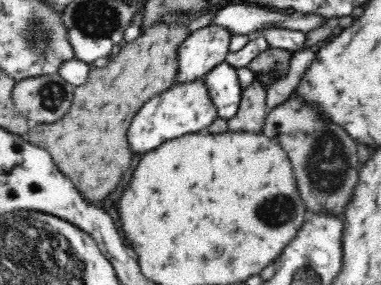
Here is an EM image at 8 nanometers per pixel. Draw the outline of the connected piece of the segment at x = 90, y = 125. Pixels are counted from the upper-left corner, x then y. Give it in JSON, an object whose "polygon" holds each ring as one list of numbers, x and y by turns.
{"polygon":[[188,21,153,23,151,27,143,31,140,37,116,48,108,60,91,68,86,83,75,88,72,107,60,121,46,125,46,127,44,124,31,124,24,137,42,149,48,149,52,153,56,167,74,181,74,185,84,197,88,197,94,203,104,199,108,193,116,189,122,175,130,169,132,151,128,149,126,131,128,131,128,125,134,113,138,112,138,109,152,97,162,93,165,89,170,89,177,82,179,45,183,44,190,35,192,35,192,30,190,30]]}

